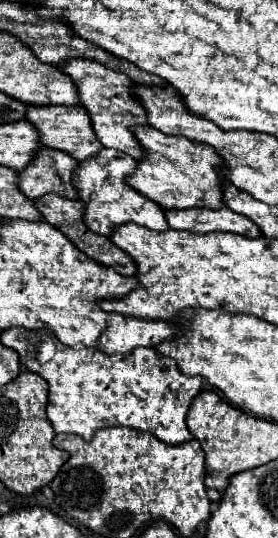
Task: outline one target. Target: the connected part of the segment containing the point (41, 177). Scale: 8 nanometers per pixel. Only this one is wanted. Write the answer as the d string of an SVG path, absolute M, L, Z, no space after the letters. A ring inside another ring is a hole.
M45 148L39 152L37 160L29 164L29 170L19 172L19 190L31 200L37 200L45 194L57 194L75 200L79 198L73 184L73 172L77 164L79 162L69 154Z

